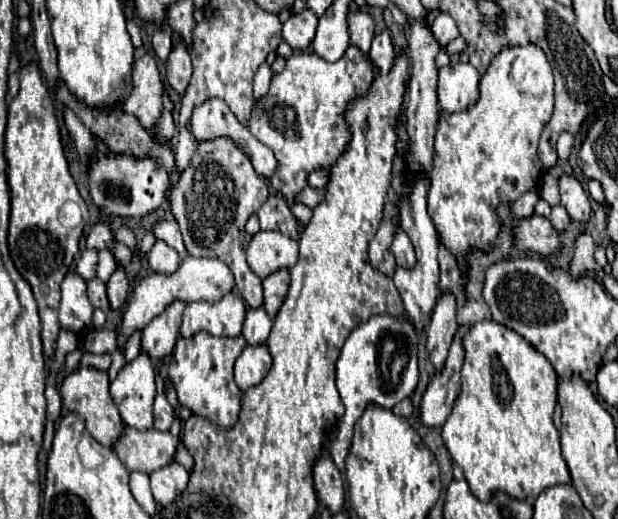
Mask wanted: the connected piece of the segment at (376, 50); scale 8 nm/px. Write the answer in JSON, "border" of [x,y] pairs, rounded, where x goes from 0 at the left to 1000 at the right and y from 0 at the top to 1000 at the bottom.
{"border":[[[621,58],[615,62],[605,81],[602,81],[602,96],[599,96],[599,112],[602,119],[612,127],[612,135],[618,143],[628,143],[634,135],[634,123],[641,116],[641,92],[634,85],[634,73],[631,73],[631,62]]]}

